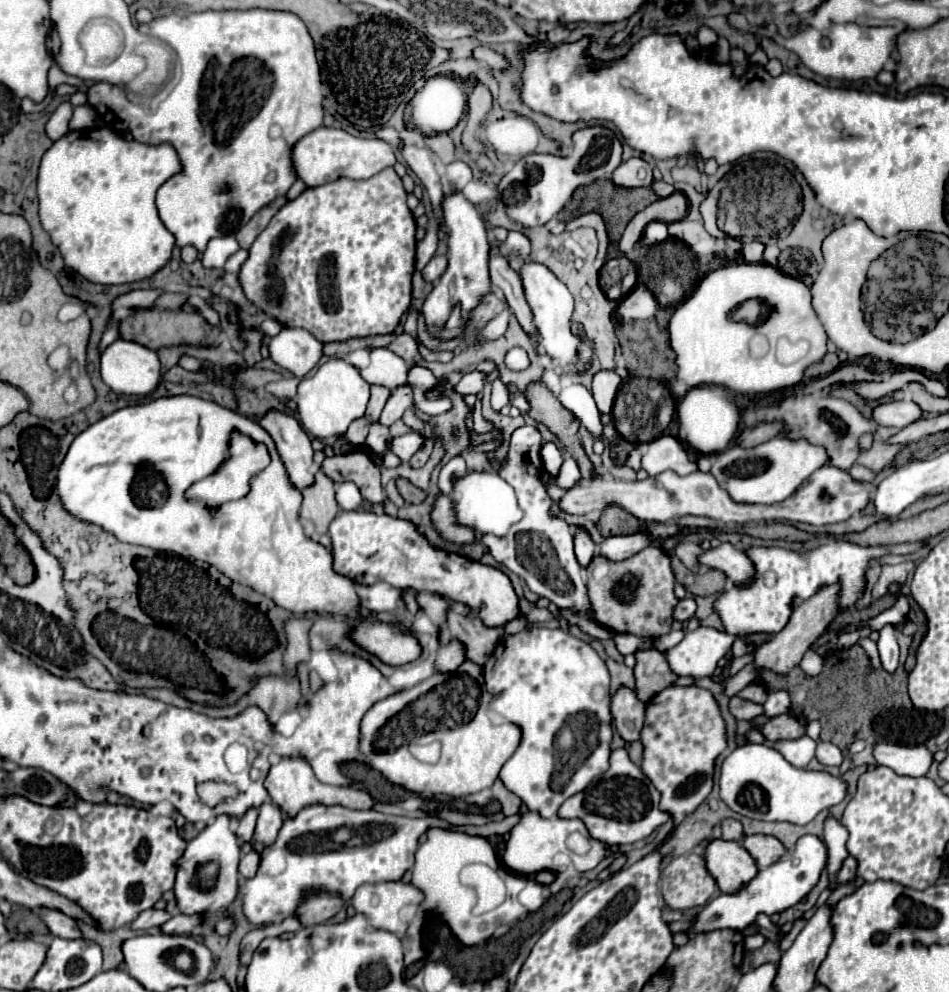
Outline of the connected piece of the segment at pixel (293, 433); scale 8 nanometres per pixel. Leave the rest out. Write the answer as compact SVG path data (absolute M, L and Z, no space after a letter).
M269 409L265 415L261 415L259 425L271 435L271 439L277 445L279 457L287 467L289 479L295 487L305 489L313 481L313 447L309 435L303 431L301 423L279 409Z

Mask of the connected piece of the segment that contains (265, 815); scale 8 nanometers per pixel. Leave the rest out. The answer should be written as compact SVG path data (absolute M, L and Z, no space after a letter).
M263 803L259 807L259 819L257 819L257 829L255 835L251 839L251 847L253 851L261 853L265 847L269 847L271 843L275 843L277 833L283 825L283 815L281 809L273 803Z

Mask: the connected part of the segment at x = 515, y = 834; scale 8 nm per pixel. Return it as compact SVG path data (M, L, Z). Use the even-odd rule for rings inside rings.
M523 813L521 821L511 829L509 833L509 841L507 841L507 847L505 847L505 855L503 855L503 861L509 869L517 871L517 873L525 873L525 875L531 875L531 873L539 873L539 871L555 871L555 873L563 873L567 867L569 867L569 861L573 863L573 867L579 871L579 873L587 873L591 869L595 869L603 857L605 857L605 845L597 839L593 839L585 827L585 823L581 819L561 819L561 817L553 817L553 819L543 819L539 817L537 813ZM573 831L579 831L581 835L585 835L589 841L591 841L591 851L585 853L585 855L577 855L573 853L567 845L565 845L565 839L569 833Z

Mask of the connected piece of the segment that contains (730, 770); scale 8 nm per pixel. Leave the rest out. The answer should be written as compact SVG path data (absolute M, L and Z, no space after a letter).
M767 745L737 747L721 765L721 799L739 815L761 821L787 821L793 825L811 823L823 809L841 803L847 795L843 777L827 771L797 769L785 757Z

